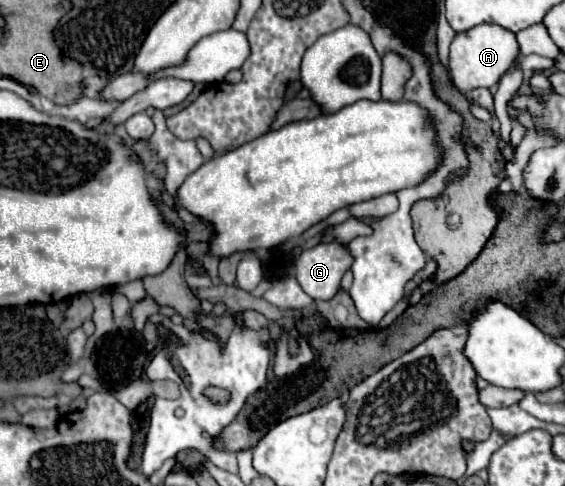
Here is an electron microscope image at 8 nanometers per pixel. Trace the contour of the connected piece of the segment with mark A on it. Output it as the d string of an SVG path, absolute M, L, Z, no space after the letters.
M478 25L470 31L458 33L450 45L452 83L462 93L468 93L476 87L492 87L516 63L518 55L520 55L520 45L516 41L516 35L500 25Z

